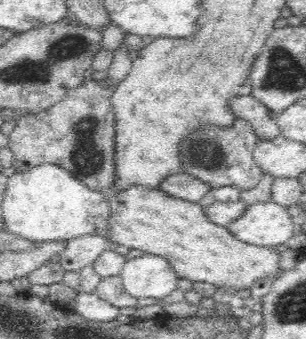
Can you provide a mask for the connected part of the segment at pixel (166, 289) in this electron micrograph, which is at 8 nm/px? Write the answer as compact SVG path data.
M145 253L126 260L120 272L126 291L137 300L155 298L162 300L177 289L178 276L165 257Z

